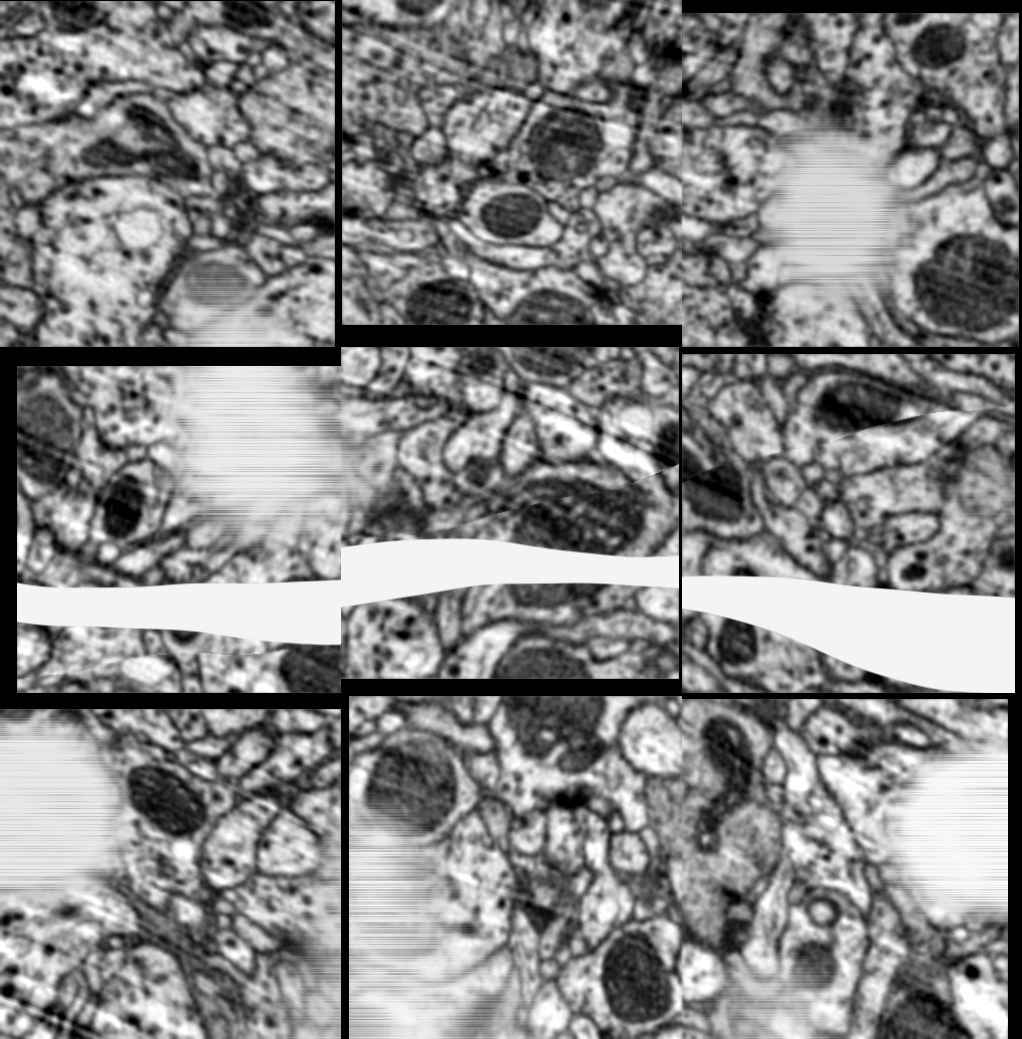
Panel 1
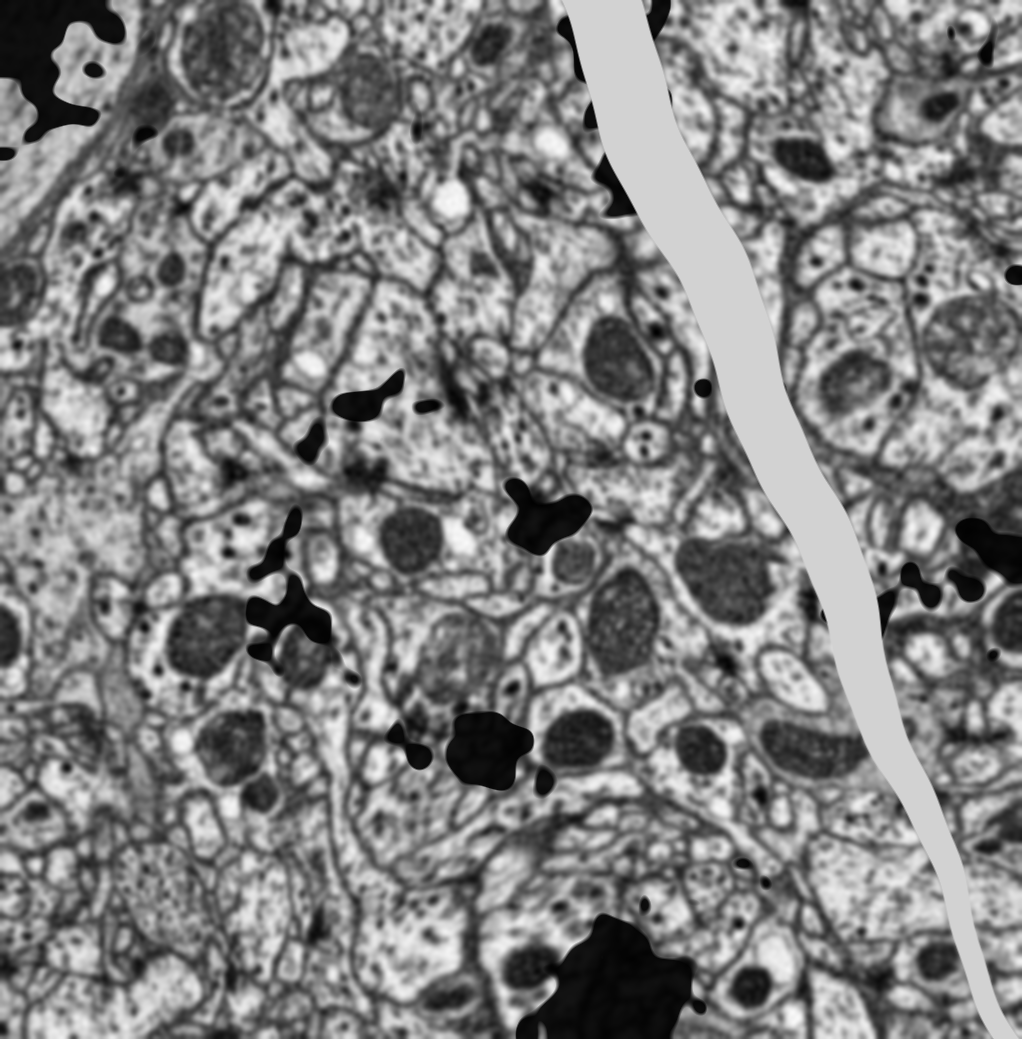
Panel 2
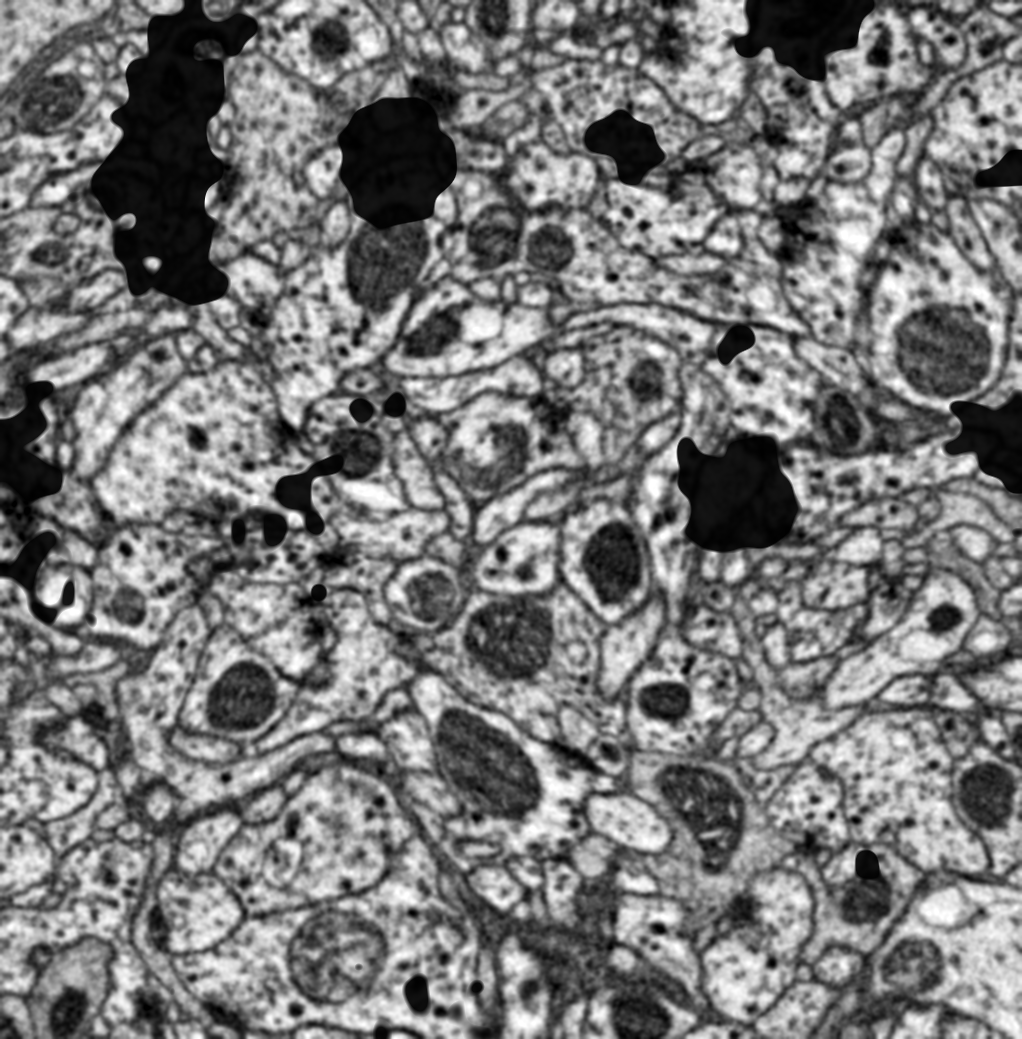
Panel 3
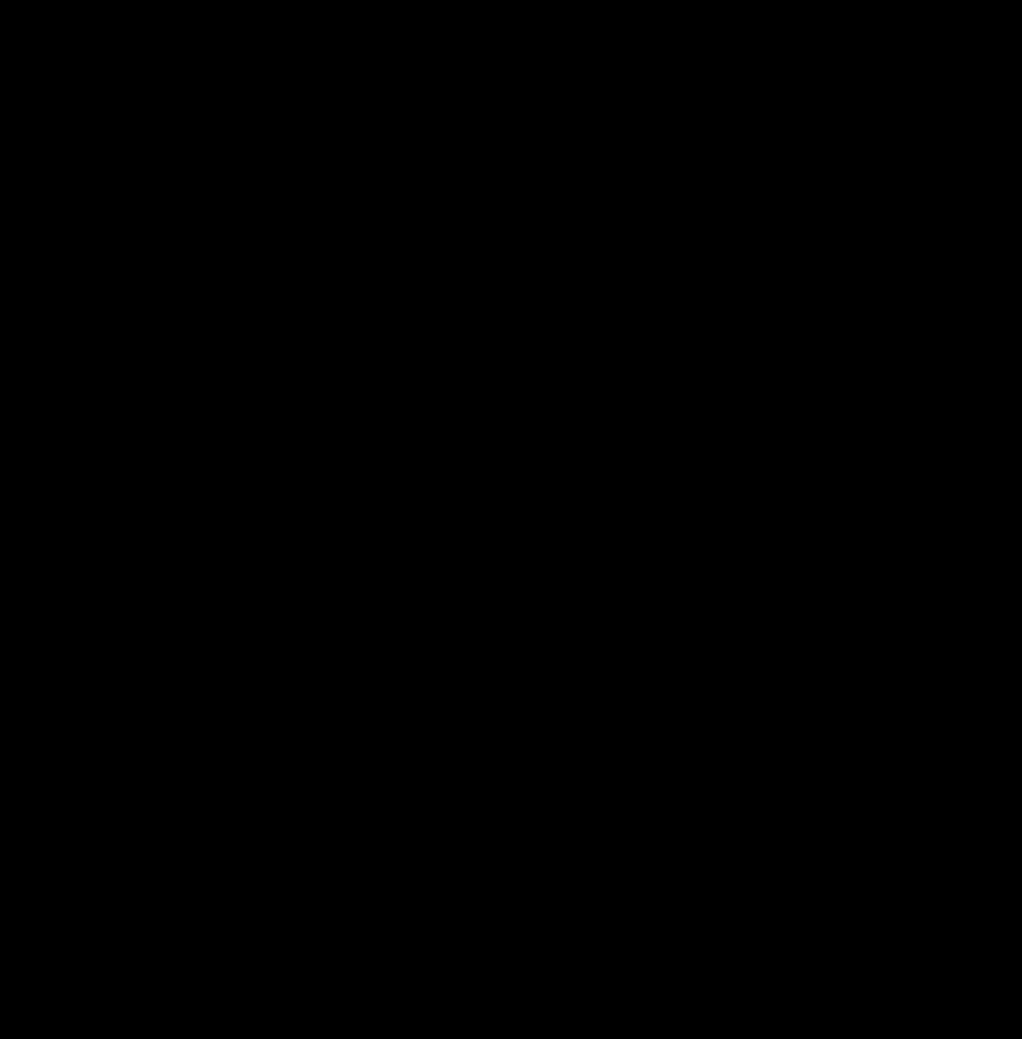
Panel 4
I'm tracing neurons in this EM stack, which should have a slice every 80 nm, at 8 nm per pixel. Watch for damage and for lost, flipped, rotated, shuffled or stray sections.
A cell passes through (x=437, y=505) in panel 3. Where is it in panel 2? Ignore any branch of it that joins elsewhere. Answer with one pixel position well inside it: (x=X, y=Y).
(x=453, y=588)

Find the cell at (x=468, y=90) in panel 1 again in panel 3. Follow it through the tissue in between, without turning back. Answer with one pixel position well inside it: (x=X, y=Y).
(x=321, y=173)

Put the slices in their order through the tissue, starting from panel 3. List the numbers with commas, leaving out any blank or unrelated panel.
3, 2, 1

